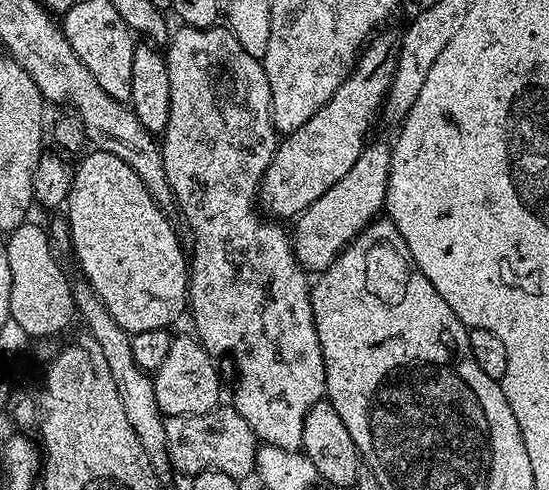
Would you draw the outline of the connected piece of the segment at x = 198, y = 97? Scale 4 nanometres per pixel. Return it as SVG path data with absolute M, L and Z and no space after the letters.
M181 26L178 29L178 32L176 29L170 35L163 52L167 62L167 78L171 78L171 114L167 118L167 126L159 143L167 182L170 183L170 190L173 192L175 208L181 211L181 216L185 219L186 226L189 227L189 236L193 239L193 252L191 248L191 259L188 261L189 295L187 297L188 311L190 313L193 311L194 330L192 331L210 354L226 352L233 359L233 364L237 367L237 389L233 392L231 406L247 421L247 426L251 426L251 430L256 432L258 441L262 445L270 444L273 447L270 449L278 453L293 454L301 448L303 424L307 418L307 412L311 410L311 406L315 406L315 402L319 402L325 396L325 359L323 350L319 346L319 334L315 330L310 277L295 258L290 233L286 229L284 232L281 229L284 227L276 219L266 218L259 211L261 179L263 174L267 174L267 166L271 166L271 158L279 143L279 133L273 126L273 115L269 113L271 86L267 86L264 63L258 57L247 54L243 46L239 46L239 38L235 38L235 34L229 27L187 28Z

